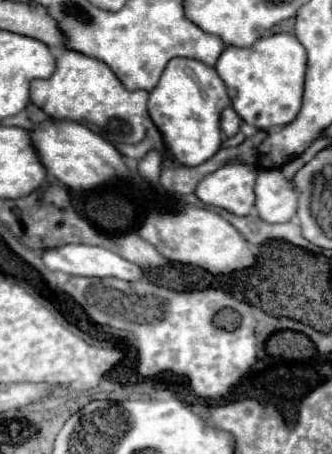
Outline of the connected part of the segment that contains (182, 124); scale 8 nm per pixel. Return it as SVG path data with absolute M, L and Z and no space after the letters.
M171 59L149 95L149 115L153 123L163 133L171 155L187 167L201 165L221 147L219 119L225 107L229 107L225 83L213 67L195 59Z

